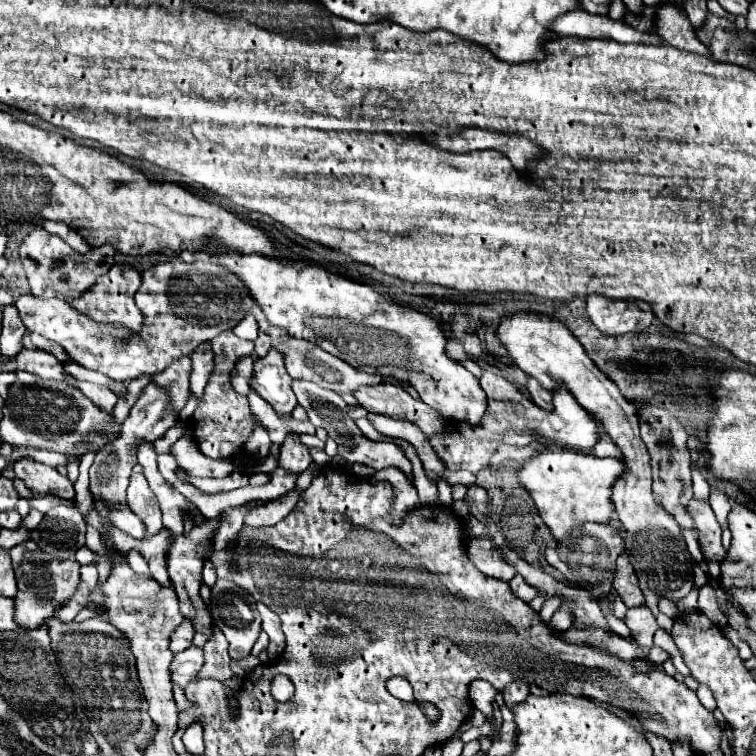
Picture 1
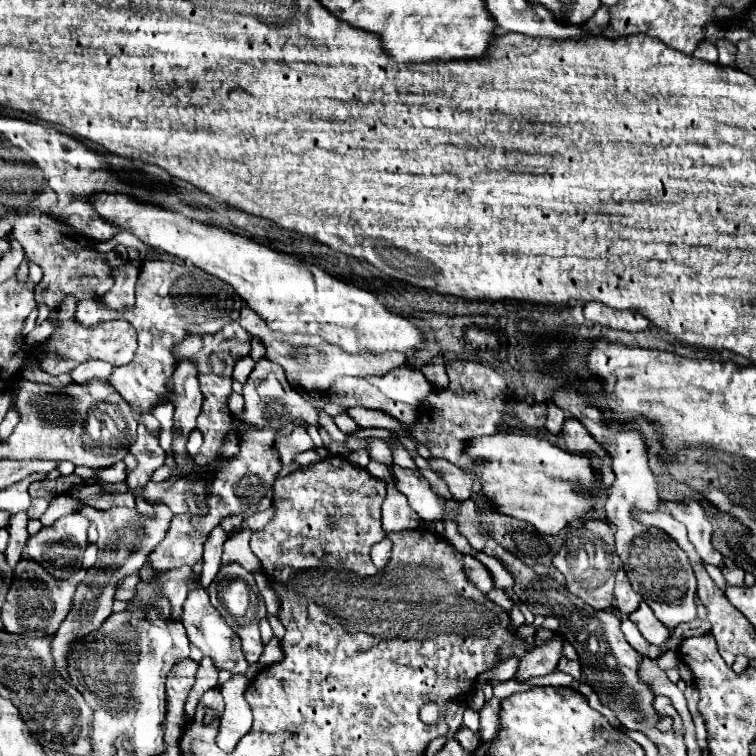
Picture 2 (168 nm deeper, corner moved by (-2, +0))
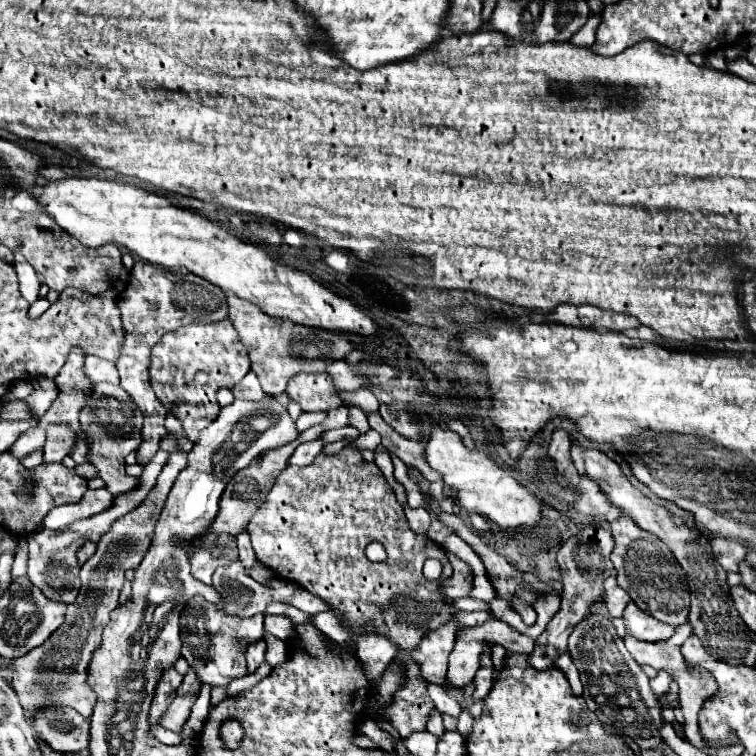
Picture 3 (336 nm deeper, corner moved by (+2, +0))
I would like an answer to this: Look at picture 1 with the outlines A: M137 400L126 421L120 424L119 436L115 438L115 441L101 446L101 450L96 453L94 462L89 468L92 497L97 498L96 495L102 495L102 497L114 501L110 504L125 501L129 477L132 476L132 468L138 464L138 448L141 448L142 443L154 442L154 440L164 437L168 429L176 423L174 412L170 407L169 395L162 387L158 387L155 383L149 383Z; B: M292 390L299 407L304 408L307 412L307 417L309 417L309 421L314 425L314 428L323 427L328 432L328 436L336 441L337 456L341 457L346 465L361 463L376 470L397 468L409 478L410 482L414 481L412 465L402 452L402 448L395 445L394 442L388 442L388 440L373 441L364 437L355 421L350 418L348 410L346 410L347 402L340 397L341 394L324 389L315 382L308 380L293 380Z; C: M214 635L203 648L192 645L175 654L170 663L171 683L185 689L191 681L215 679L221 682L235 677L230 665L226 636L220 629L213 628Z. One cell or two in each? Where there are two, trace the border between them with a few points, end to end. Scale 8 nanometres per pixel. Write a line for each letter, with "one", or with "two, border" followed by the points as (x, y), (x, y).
A: one
B: one
C: two, border (203, 648), (202, 654), (204, 659), (195, 679)

